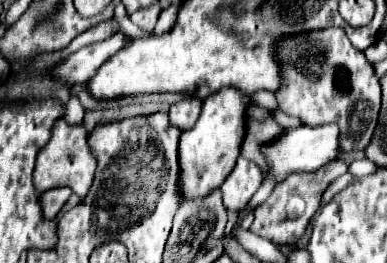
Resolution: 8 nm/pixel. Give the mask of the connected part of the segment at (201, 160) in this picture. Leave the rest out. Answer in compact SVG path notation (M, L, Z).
M217 91L203 101L201 115L189 131L179 137L179 193L181 199L207 197L211 191L219 189L225 177L233 171L239 157L241 141L245 135L245 107L249 105L247 95L237 95L237 91Z

